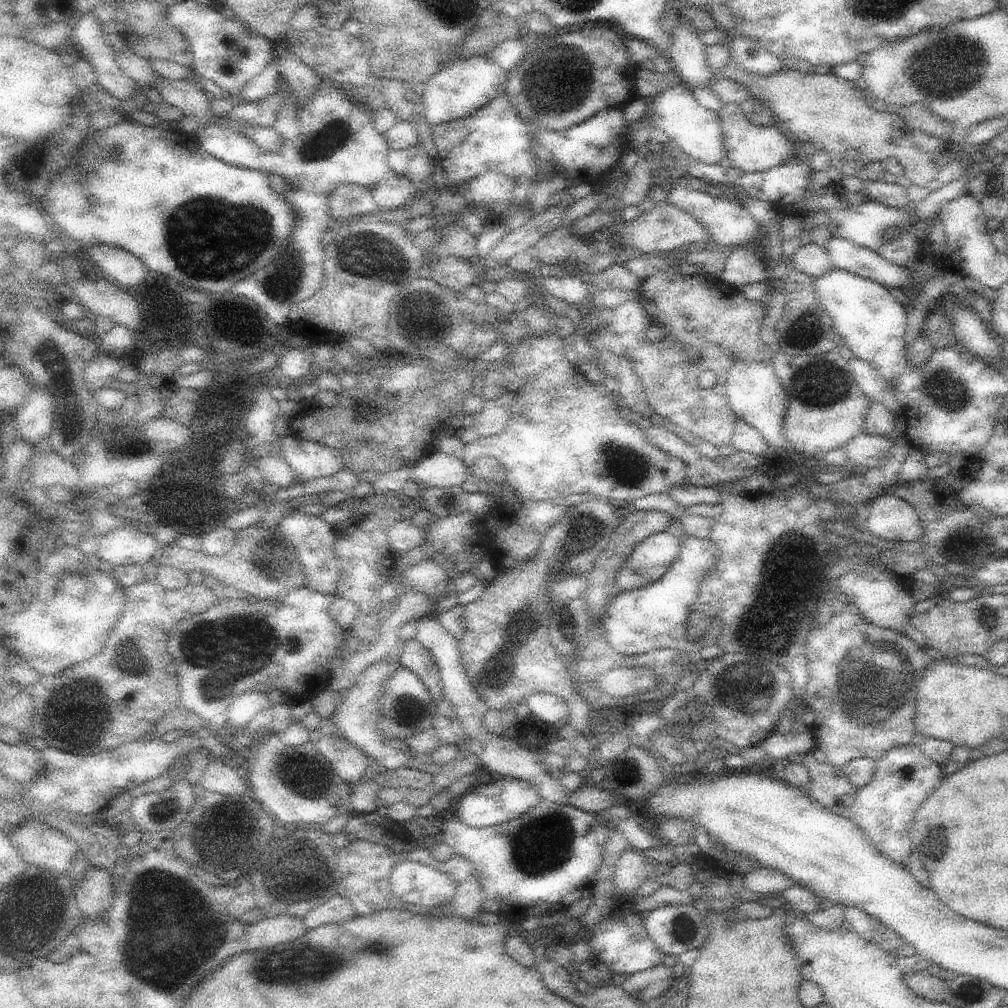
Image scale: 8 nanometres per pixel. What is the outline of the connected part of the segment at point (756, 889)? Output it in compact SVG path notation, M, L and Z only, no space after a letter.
M756 868L744 877L744 891L754 897L784 893L794 884L794 880L790 876L786 876L784 872L774 870L774 868Z

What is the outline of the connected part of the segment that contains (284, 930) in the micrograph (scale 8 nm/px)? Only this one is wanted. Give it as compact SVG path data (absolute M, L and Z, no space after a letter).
M286 914L267 916L255 924L246 926L245 933L237 940L236 946L242 951L265 949L298 940L308 931L303 918L294 918Z

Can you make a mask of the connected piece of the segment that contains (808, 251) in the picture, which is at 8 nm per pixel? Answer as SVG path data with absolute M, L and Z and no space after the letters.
M810 242L805 246L800 246L794 256L792 256L792 267L800 270L802 274L808 274L812 278L820 278L826 272L832 272L836 266L832 264L830 254L825 248Z

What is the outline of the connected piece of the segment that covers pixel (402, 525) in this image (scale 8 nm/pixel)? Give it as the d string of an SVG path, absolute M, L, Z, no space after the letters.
M407 516L404 519L399 519L388 530L387 536L396 552L406 553L426 544L428 530L429 527L420 528L410 516Z

